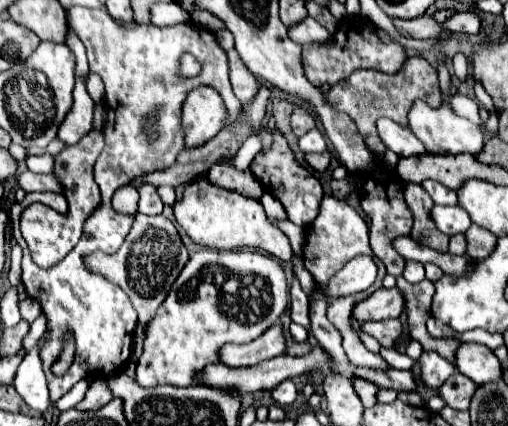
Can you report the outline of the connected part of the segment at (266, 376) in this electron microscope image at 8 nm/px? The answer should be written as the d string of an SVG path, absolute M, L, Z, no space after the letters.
M314 347L306 357L292 357L292 355L278 355L278 357L272 357L268 361L262 361L254 367L228 367L228 365L216 365L216 367L208 367L208 371L204 373L206 379L200 379L202 385L210 385L210 387L216 387L216 389L234 389L242 395L246 393L252 393L252 391L258 391L258 389L272 389L276 387L278 383L282 383L284 379L292 379L296 375L302 375L302 373L308 373L312 369L322 369L328 367L328 355L324 355L324 351L320 351L320 347Z

